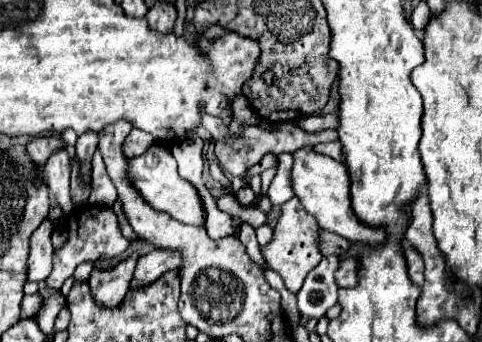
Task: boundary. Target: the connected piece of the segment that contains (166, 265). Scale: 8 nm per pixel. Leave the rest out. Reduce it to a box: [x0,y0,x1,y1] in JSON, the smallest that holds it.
[131,249,181,287]

